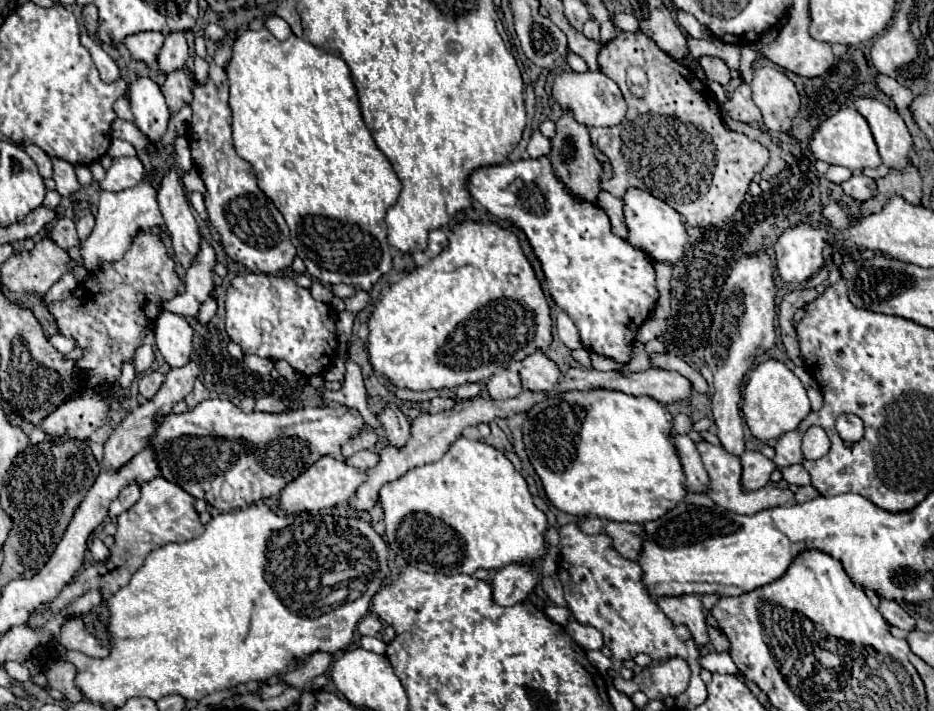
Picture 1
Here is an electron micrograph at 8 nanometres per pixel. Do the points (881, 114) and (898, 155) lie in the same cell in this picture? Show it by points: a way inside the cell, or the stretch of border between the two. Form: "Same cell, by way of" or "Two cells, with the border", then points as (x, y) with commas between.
Same cell, by way of (901, 149)

